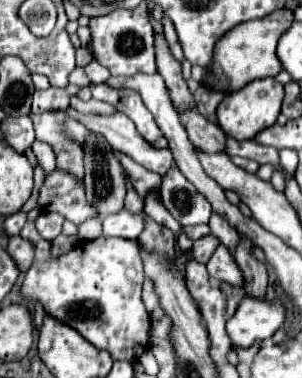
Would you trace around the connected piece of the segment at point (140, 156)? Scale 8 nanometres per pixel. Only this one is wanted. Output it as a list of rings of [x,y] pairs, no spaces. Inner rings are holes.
[[[125,114],[115,116],[87,116],[79,120],[95,134],[101,134],[113,148],[129,154],[135,162],[145,166],[147,170],[153,170],[161,176],[167,174],[167,170],[175,164],[175,158],[169,148],[155,148],[151,142],[147,142],[139,132],[135,130],[135,124]]]

